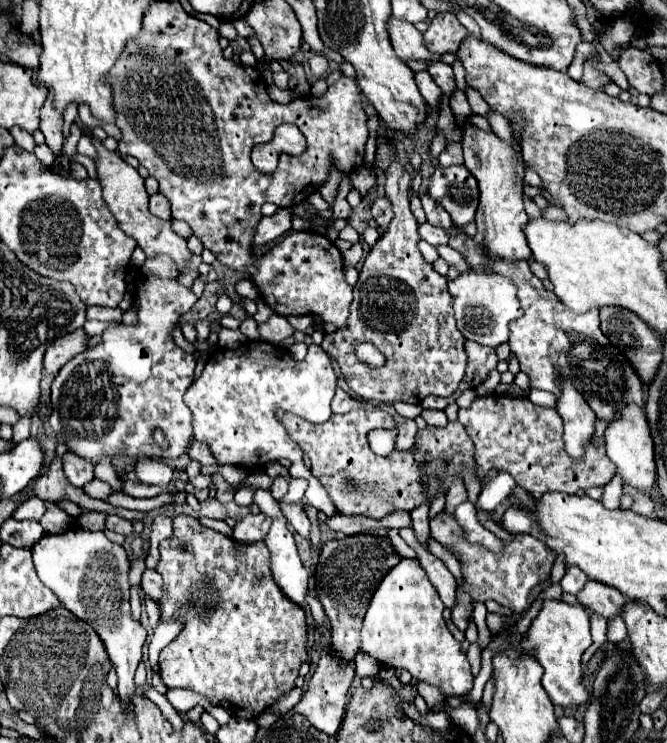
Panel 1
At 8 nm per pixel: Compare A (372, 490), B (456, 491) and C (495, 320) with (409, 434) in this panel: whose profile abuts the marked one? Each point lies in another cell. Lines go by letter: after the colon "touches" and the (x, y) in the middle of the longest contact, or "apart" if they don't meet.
A: touches (412, 445)
B: apart
C: apart

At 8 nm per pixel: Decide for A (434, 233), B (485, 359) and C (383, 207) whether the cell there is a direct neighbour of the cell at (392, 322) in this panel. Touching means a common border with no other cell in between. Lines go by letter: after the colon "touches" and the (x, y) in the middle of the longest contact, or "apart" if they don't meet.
A: touches (418, 233)
B: touches (466, 366)
C: touches (392, 210)

